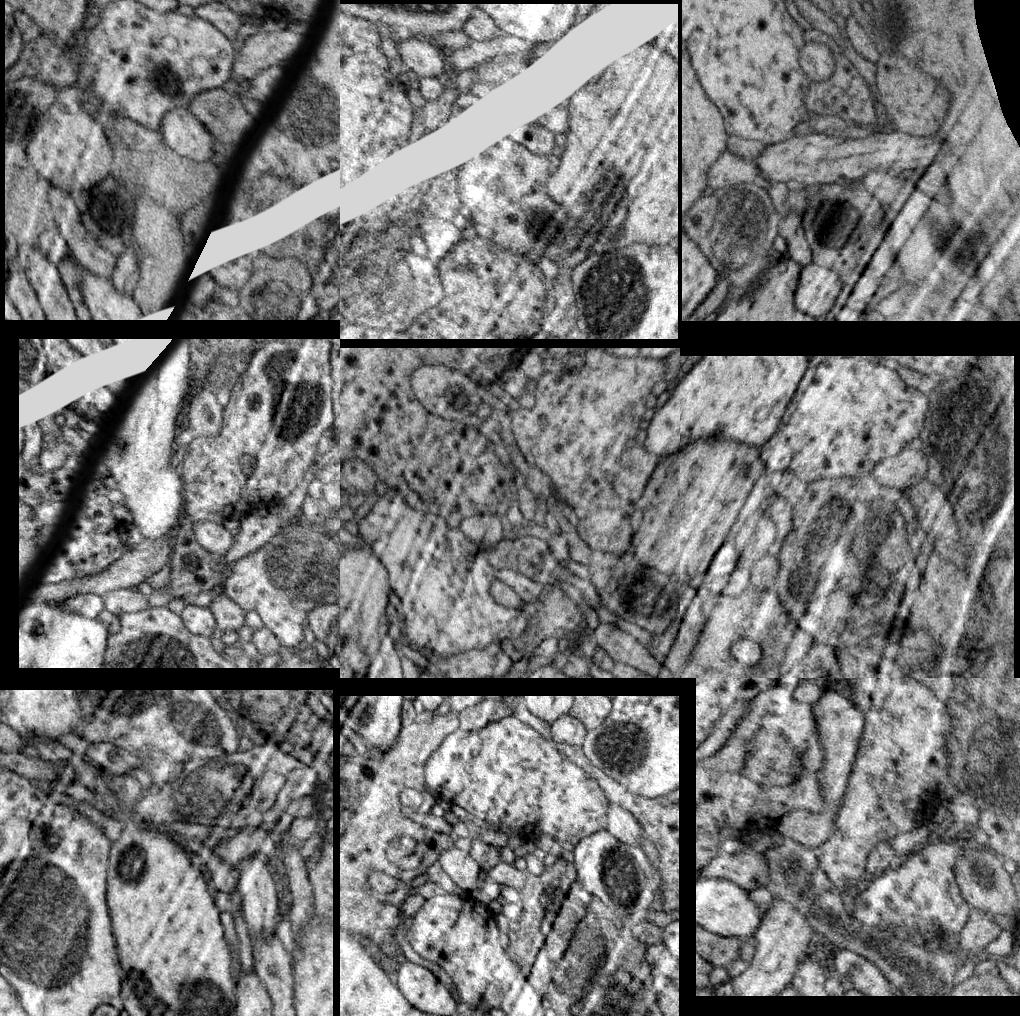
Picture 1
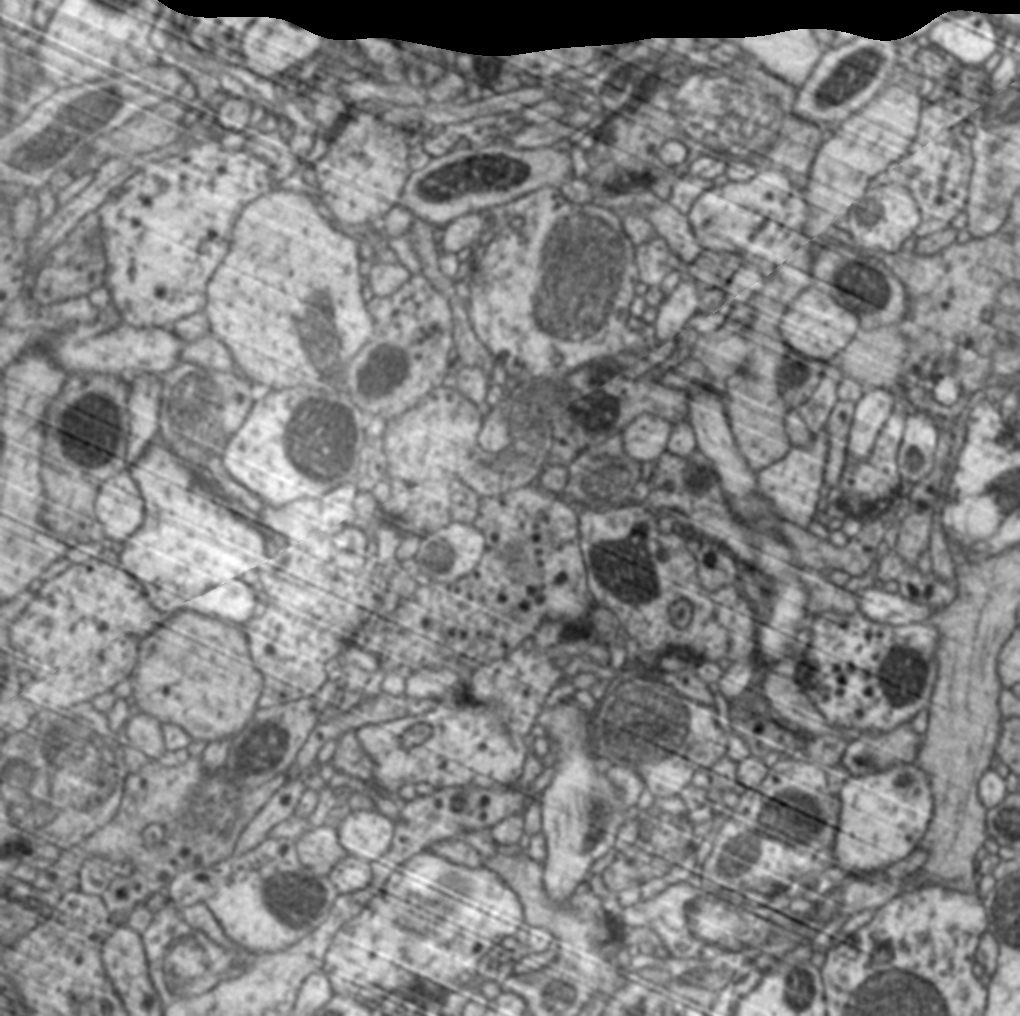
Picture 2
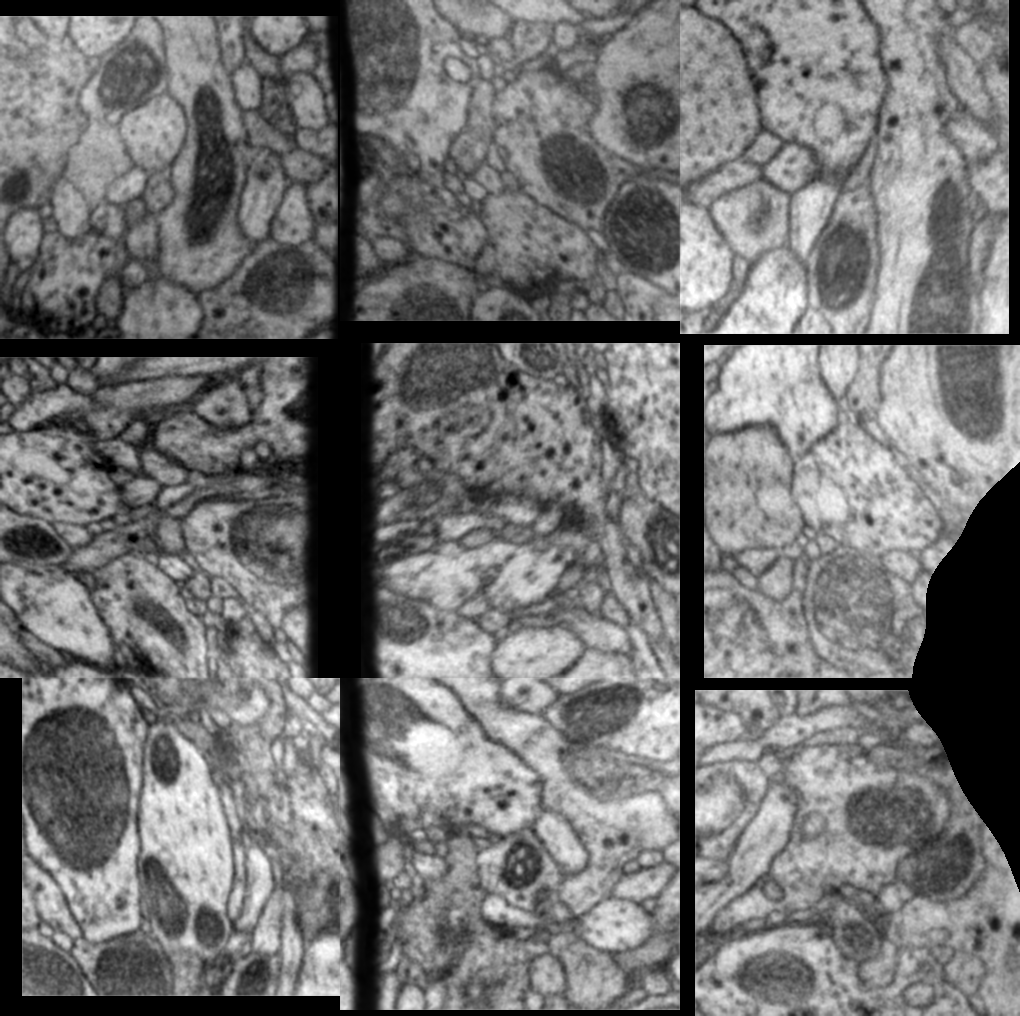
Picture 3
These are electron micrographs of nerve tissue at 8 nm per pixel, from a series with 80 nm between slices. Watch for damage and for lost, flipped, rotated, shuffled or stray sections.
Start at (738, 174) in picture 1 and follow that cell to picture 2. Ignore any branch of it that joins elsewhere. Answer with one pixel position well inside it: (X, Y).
(207, 350)

